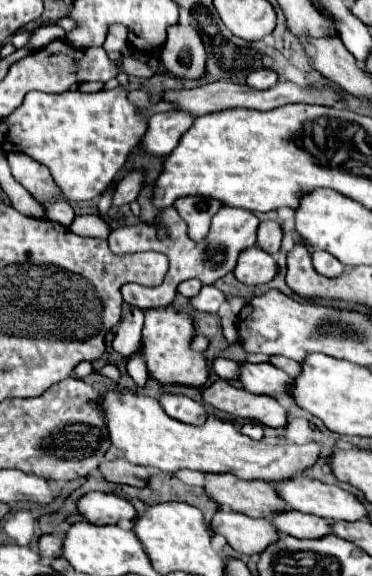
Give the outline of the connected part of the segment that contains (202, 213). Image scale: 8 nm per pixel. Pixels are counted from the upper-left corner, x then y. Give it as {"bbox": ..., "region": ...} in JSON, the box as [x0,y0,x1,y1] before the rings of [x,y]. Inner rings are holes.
{"bbox":[174,195,222,241],"region":[[[194,195],[194,197],[180,197],[174,203],[174,207],[178,209],[180,217],[186,221],[188,231],[190,231],[190,239],[200,241],[206,237],[208,227],[210,227],[210,219],[222,207],[222,203],[218,199]]]}

